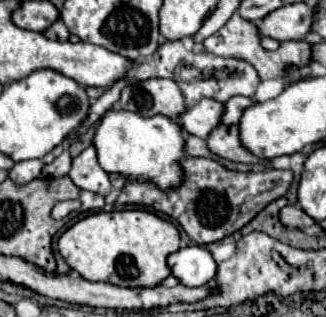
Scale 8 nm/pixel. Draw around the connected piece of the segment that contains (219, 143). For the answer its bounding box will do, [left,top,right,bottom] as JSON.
[206,126,268,164]

